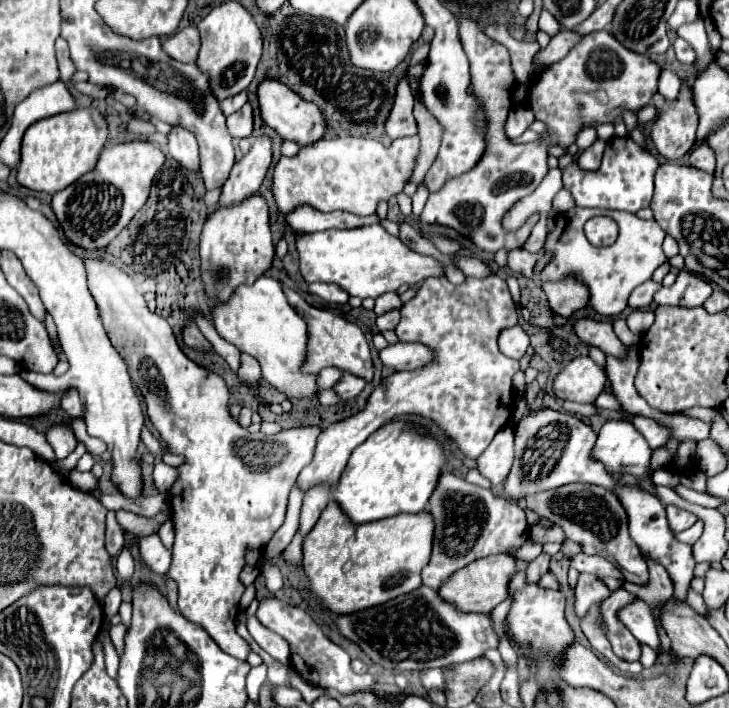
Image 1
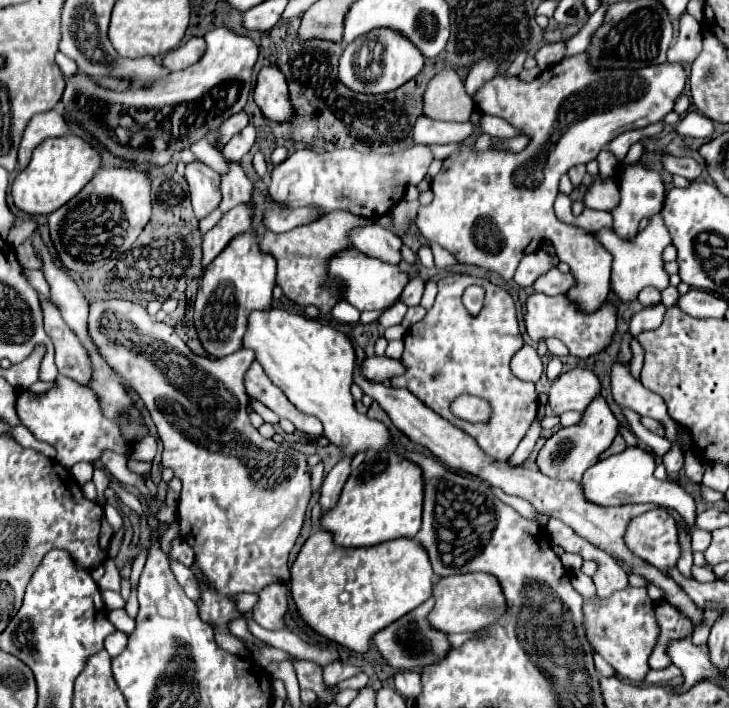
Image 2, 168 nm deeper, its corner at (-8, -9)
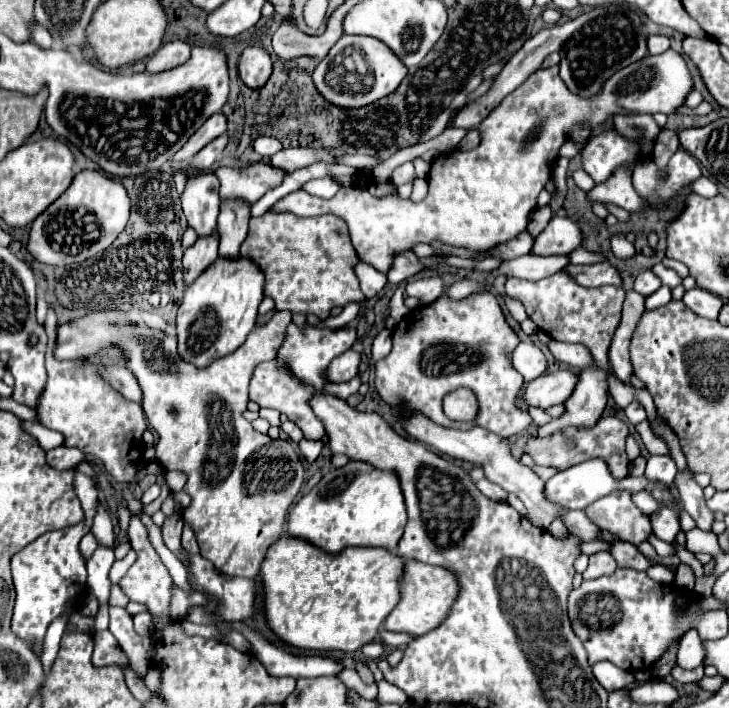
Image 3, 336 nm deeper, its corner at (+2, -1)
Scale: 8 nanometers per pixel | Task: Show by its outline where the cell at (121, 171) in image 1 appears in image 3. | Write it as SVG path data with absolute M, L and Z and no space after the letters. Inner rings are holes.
M90 169L80 171L78 175L74 175L68 191L64 191L58 197L58 201L54 201L54 205L50 205L46 209L46 213L40 215L32 223L26 249L40 263L54 265L54 267L84 263L86 259L108 249L114 243L114 239L124 231L128 217L130 217L130 207L132 207L130 197L120 183L110 181L100 171L90 171ZM74 213L80 213L78 217L82 217L86 213L92 215L94 225L92 227L76 227L74 219L72 219L72 217L76 217Z

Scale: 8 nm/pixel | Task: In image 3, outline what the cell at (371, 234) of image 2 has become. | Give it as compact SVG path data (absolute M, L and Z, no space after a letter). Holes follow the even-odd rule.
M406 251L400 257L396 257L396 261L394 261L394 265L392 265L390 273L388 273L388 281L390 283L402 283L408 277L412 277L412 275L424 271L424 269L426 267L420 263L420 259L414 253Z

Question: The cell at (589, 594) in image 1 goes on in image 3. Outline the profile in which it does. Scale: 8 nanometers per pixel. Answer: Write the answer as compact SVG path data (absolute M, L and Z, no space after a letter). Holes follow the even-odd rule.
M594 553L590 555L590 563L588 563L588 569L584 571L584 579L598 579L602 575L608 575L608 573L614 573L616 571L616 561L612 557L612 553Z

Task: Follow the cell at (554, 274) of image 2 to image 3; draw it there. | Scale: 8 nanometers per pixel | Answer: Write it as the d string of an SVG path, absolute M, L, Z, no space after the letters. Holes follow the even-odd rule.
M608 261L596 265L568 265L564 271L568 271L582 287L602 287L602 285L622 287L622 277L618 269L612 267Z

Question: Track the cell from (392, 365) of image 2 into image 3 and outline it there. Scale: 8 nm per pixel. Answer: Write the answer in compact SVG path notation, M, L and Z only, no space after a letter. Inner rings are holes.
M346 351L342 355L338 355L336 359L332 359L332 363L326 367L326 371L322 373L324 379L328 383L344 383L350 381L352 377L358 375L358 365L360 365L360 353L356 351Z

